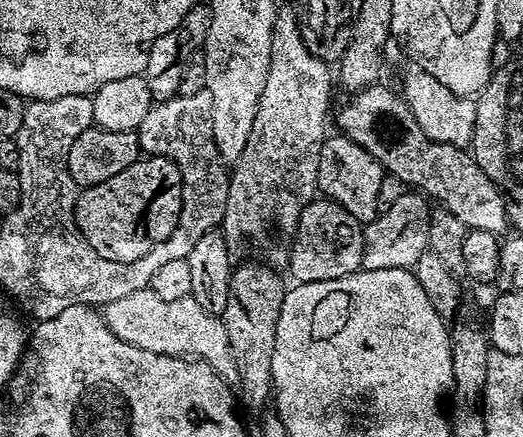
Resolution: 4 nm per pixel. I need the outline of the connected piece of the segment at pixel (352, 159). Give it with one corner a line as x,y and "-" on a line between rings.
343,136
325,137
320,145
320,155
318,156
318,180
316,185
319,193
323,197
334,201
343,210
350,212
361,224
373,222
376,215
380,213
378,208
378,190
382,185
385,171
370,156
366,148
354,144
354,140

